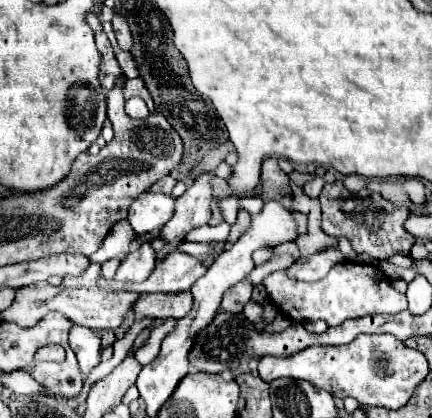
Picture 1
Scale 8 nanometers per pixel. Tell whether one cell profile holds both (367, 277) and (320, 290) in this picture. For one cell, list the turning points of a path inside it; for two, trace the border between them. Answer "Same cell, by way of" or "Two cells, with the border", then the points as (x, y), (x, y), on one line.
Same cell, by way of (343, 289)

